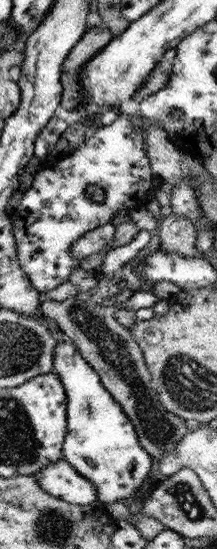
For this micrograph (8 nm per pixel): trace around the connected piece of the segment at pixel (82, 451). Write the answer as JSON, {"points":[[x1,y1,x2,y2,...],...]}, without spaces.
{"points":[[71,340,57,343,53,371,59,376,67,394,68,434,63,441,63,459,95,484,97,499,101,503,131,501,135,494,139,494,152,460,141,446,133,422]]}

